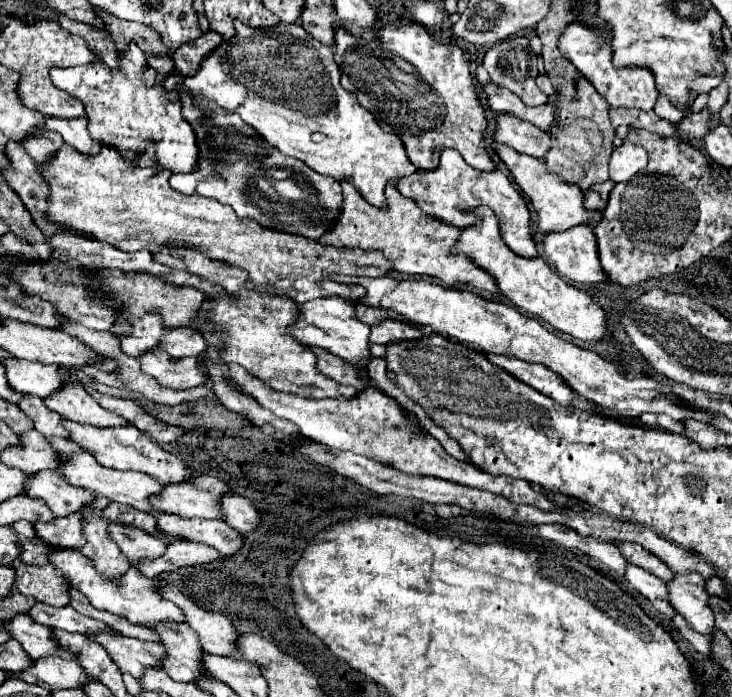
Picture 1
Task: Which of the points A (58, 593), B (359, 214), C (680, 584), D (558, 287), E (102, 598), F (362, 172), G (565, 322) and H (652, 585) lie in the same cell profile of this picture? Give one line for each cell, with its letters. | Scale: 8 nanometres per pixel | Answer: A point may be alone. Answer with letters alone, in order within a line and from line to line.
A
B
C
D G
E
F
H

